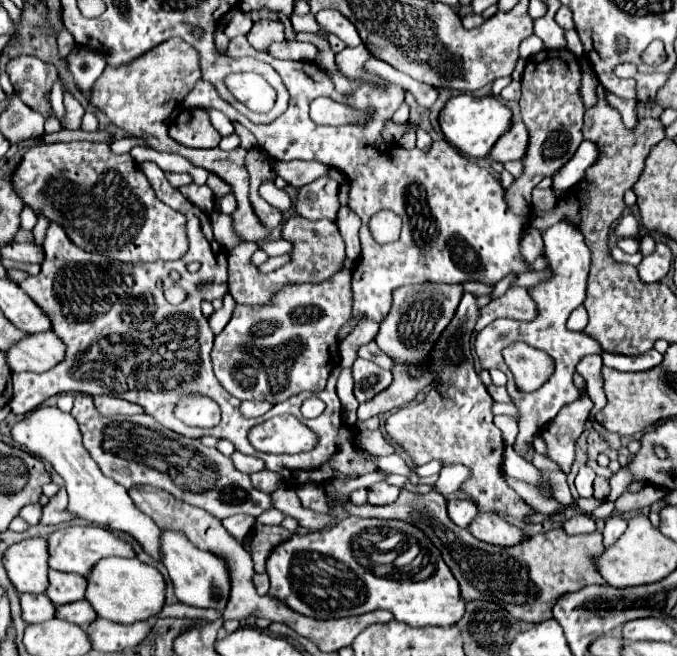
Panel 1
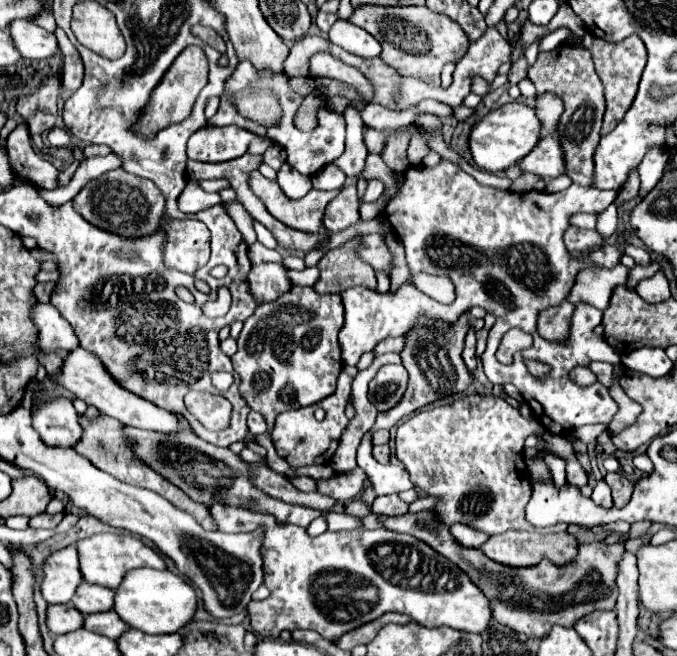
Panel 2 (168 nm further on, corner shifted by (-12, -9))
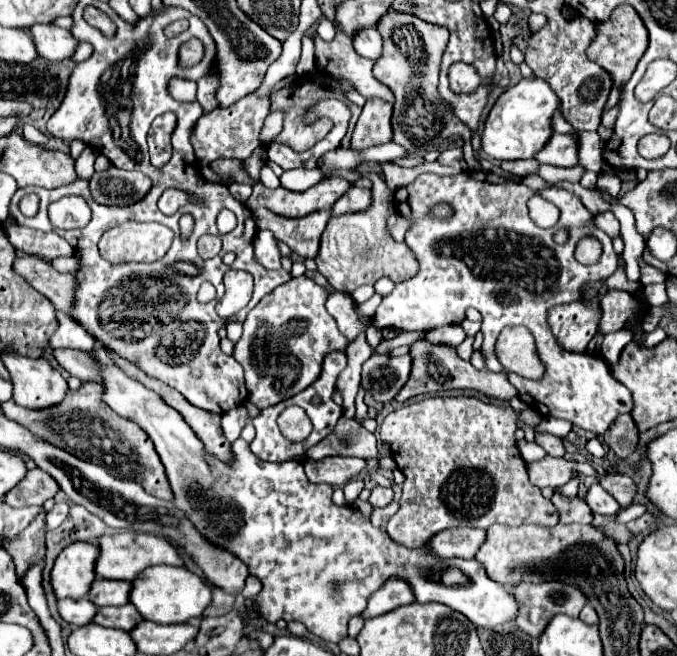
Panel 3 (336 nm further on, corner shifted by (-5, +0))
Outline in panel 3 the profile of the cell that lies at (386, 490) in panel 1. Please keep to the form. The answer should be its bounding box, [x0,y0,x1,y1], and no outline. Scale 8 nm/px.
[369,487,393,507]

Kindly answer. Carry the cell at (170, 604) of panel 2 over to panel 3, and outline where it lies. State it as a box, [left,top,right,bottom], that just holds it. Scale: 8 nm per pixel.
[131,565,213,625]

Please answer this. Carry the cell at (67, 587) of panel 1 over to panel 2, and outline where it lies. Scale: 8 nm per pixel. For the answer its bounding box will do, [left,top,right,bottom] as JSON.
[72,582,114,614]

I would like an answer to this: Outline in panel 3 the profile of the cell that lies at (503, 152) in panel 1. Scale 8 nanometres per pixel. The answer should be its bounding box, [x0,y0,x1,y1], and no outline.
[535,133,579,167]

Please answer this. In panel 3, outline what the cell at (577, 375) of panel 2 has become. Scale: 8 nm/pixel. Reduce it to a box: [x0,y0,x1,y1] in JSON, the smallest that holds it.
[549,303,601,351]

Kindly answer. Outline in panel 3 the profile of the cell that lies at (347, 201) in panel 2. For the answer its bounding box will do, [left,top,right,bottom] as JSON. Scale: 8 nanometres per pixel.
[331,187,371,215]

